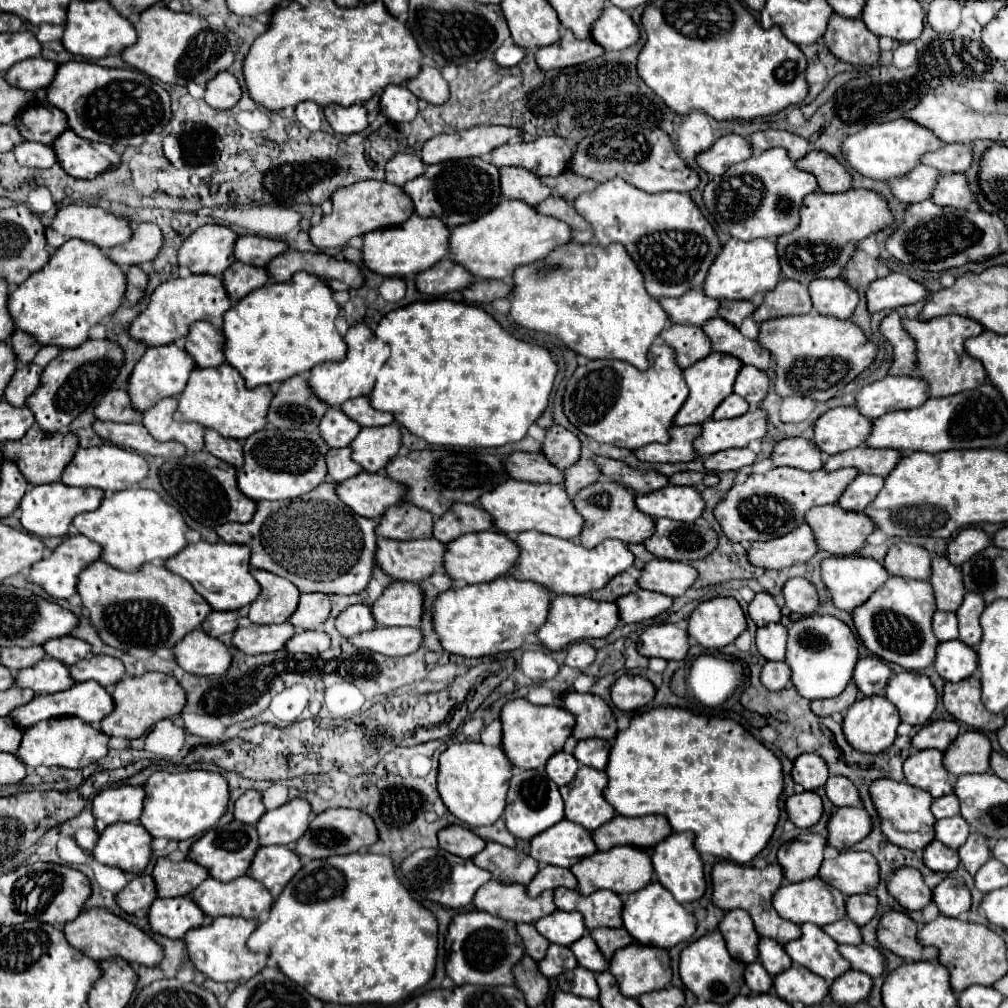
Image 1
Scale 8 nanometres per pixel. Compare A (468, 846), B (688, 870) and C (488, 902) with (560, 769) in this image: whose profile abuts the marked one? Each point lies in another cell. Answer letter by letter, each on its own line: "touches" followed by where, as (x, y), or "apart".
A: apart
B: apart
C: apart

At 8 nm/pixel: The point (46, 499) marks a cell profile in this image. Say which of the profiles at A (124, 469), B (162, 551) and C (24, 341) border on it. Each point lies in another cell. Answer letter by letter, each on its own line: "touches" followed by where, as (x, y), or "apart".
A: touches (83, 486)
B: touches (89, 511)
C: apart

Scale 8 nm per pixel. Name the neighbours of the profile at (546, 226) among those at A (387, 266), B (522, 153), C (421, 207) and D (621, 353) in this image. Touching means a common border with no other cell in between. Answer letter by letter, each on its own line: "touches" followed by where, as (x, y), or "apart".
A: touches (448, 242)
B: apart
C: touches (481, 216)
D: touches (536, 259)

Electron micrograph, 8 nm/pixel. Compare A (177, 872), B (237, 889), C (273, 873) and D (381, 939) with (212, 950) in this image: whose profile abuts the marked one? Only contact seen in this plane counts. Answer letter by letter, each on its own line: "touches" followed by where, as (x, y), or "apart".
A: apart
B: touches (233, 916)
C: apart
D: touches (254, 951)

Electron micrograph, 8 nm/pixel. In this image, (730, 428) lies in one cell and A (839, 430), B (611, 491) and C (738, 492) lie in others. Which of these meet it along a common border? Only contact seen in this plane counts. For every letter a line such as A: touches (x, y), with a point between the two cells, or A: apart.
A: apart
B: apart
C: apart

